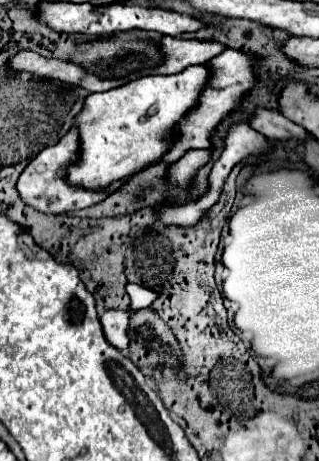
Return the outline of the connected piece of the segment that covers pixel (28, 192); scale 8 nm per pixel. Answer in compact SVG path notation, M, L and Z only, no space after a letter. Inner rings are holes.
M74 129L66 137L62 137L56 145L40 151L38 157L24 169L24 173L18 179L16 189L26 205L30 205L42 213L68 213L68 211L84 209L84 207L104 201L108 195L116 193L122 185L126 185L130 181L130 177L120 179L120 183L112 183L112 187L108 191L84 191L84 187L68 187L68 183L64 183L64 167L68 167L68 163L72 163L72 159L76 159L76 147L80 147L80 135Z

